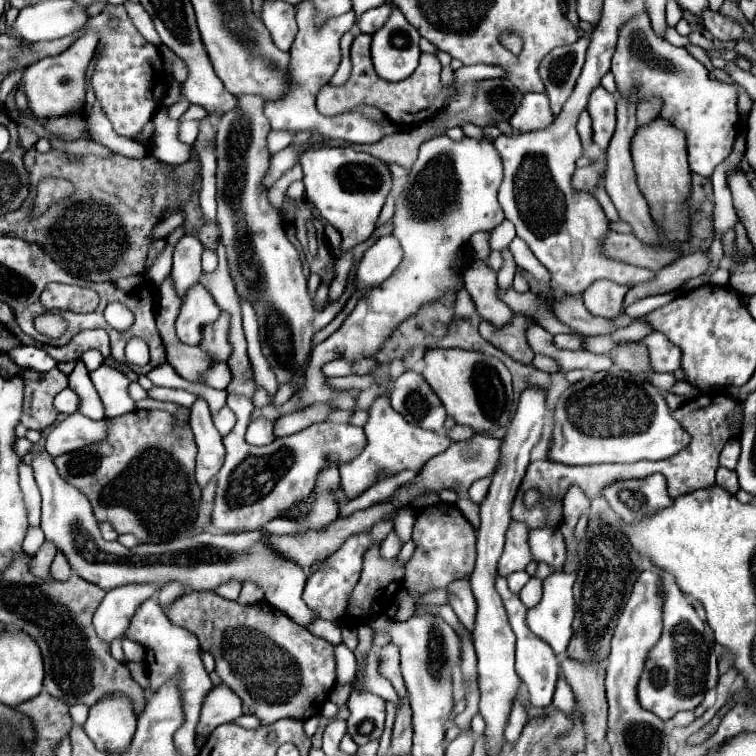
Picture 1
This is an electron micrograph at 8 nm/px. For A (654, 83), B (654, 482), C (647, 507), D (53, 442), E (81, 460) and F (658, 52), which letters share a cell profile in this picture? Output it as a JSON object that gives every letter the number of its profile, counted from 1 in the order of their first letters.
{"A":1,"B":2,"C":2,"D":3,"E":4,"F":1}

